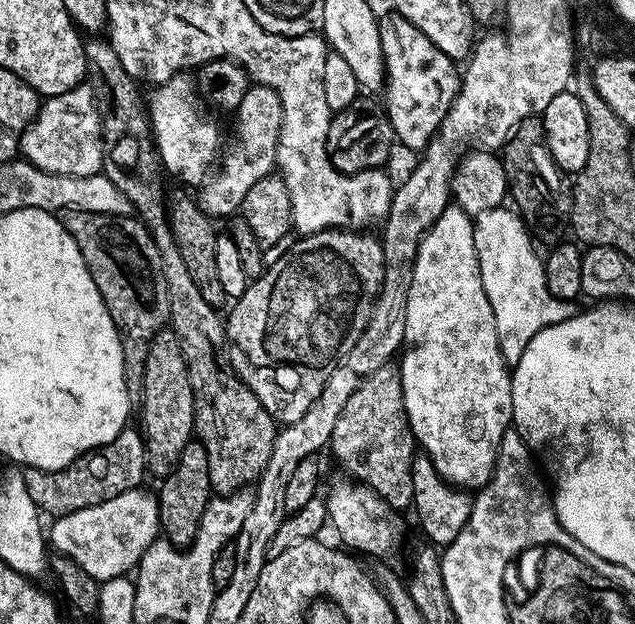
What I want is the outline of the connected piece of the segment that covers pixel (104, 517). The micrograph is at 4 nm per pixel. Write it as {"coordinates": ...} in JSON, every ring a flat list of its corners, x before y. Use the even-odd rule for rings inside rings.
{"coordinates":[[144,488,127,490,102,504,94,504,90,508,78,508,78,512,59,515,56,522,50,526,50,546,55,553,65,554,74,564,78,564,94,576,96,582,105,582,115,578,123,578,129,572,135,571,140,564,141,556,150,548,150,544,157,541,161,533,160,504,155,493,147,494]]}

